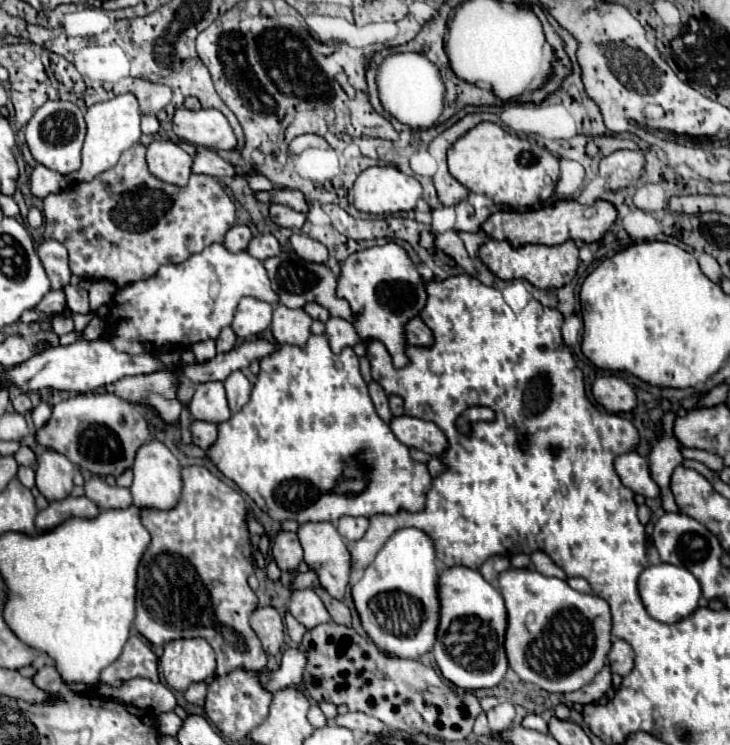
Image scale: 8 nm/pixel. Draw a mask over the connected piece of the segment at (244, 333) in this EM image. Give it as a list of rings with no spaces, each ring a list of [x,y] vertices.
[[[245,297],[239,301],[231,329],[241,339],[259,337],[271,325],[271,315],[273,315],[273,307],[269,303],[257,301],[253,297]]]

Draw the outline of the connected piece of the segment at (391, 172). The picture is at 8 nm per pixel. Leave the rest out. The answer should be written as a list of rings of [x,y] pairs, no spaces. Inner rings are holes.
[[[383,165],[383,167],[365,169],[357,177],[353,191],[355,191],[355,207],[359,211],[371,213],[371,215],[387,215],[387,213],[399,213],[399,211],[415,209],[415,203],[421,197],[423,189],[415,177],[401,173],[397,167]]]

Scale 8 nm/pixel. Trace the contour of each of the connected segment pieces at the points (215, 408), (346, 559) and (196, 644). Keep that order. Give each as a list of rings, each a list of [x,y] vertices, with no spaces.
[[[209,381],[209,383],[197,385],[191,405],[189,405],[189,411],[191,411],[193,419],[217,423],[217,425],[225,423],[231,417],[231,411],[227,405],[223,383]]]
[[[303,523],[303,525],[299,525],[297,535],[299,535],[301,547],[305,551],[305,563],[317,571],[323,589],[331,597],[343,601],[343,595],[345,595],[345,589],[349,583],[349,573],[351,573],[351,557],[349,557],[349,551],[347,551],[339,531],[335,529],[335,525],[333,523]]]
[[[201,637],[175,639],[165,645],[159,667],[169,687],[185,691],[191,683],[199,683],[215,675],[215,653]]]

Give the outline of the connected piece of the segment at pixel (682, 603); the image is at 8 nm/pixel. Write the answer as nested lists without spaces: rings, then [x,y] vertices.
[[[669,563],[647,567],[639,575],[637,587],[639,587],[639,595],[641,595],[641,601],[647,609],[647,613],[661,623],[677,623],[683,617],[691,615],[697,609],[697,601],[701,597],[699,581],[689,571],[685,571],[685,567],[677,567],[677,565],[669,565]]]

